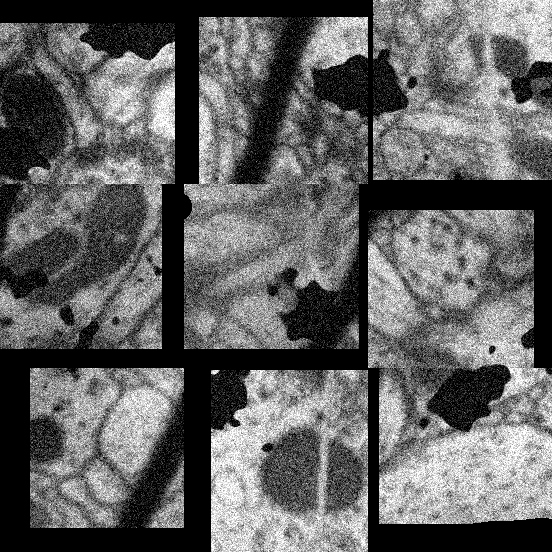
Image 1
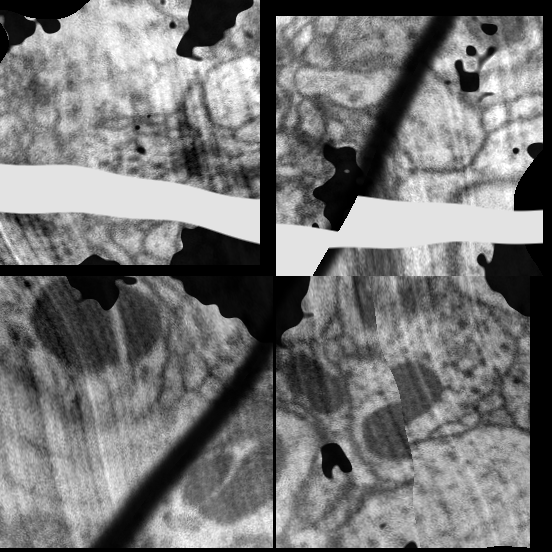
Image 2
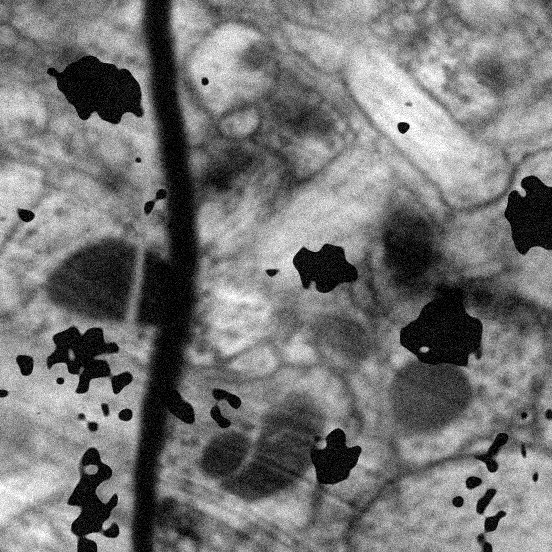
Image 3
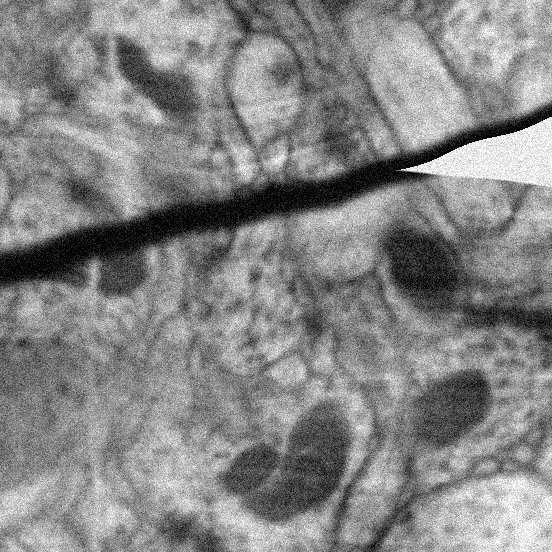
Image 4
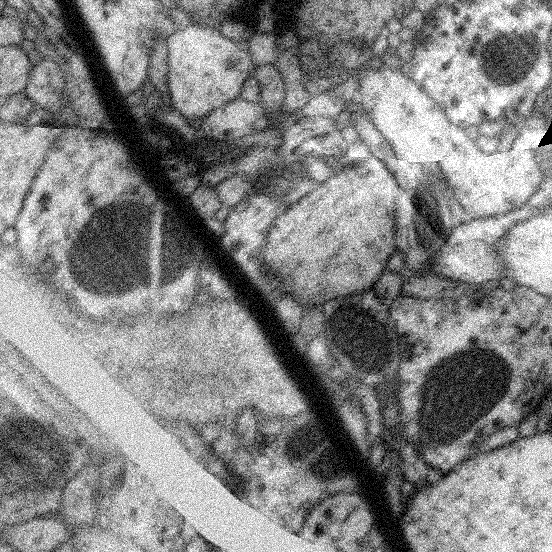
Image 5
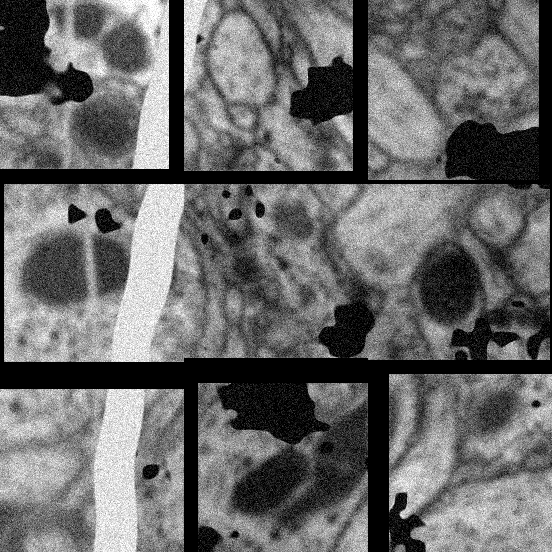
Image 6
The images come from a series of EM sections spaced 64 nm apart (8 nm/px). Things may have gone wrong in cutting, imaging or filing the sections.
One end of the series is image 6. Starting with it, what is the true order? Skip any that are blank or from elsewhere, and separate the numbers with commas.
6, 1, 4, 3, 2, 5

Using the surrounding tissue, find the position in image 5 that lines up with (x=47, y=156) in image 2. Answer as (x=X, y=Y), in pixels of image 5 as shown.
(x=93, y=110)

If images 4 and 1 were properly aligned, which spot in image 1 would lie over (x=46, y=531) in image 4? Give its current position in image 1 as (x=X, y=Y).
(x=262, y=308)

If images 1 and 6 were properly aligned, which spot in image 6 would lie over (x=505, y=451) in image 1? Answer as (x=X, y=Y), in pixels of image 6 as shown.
(x=551, y=494)

